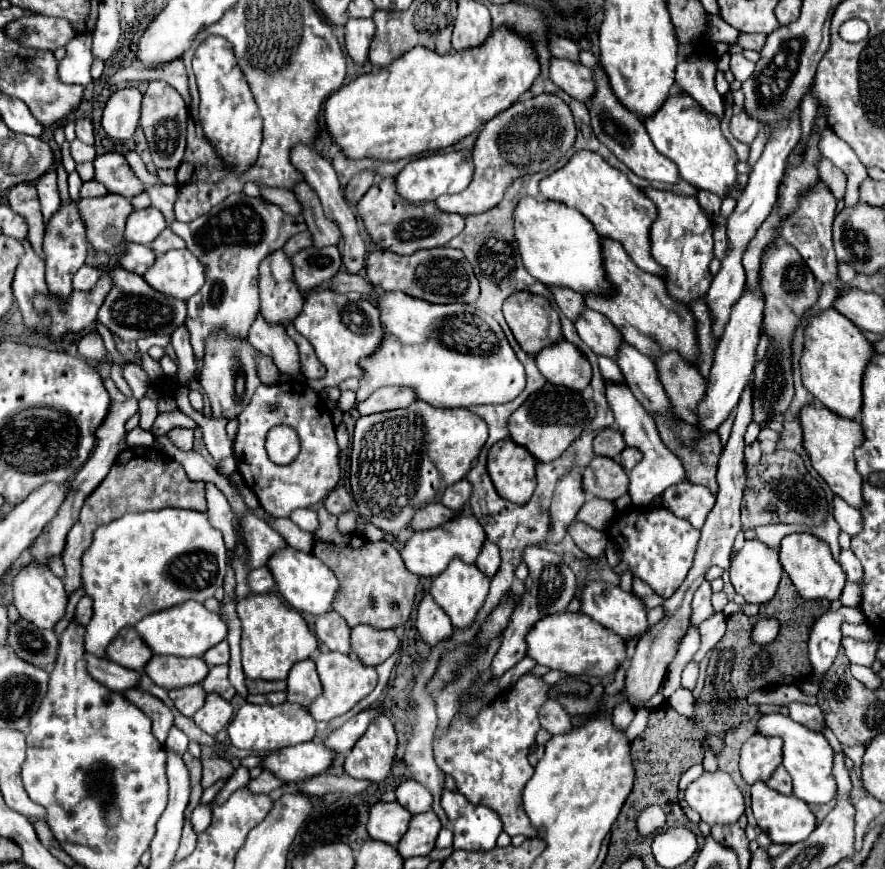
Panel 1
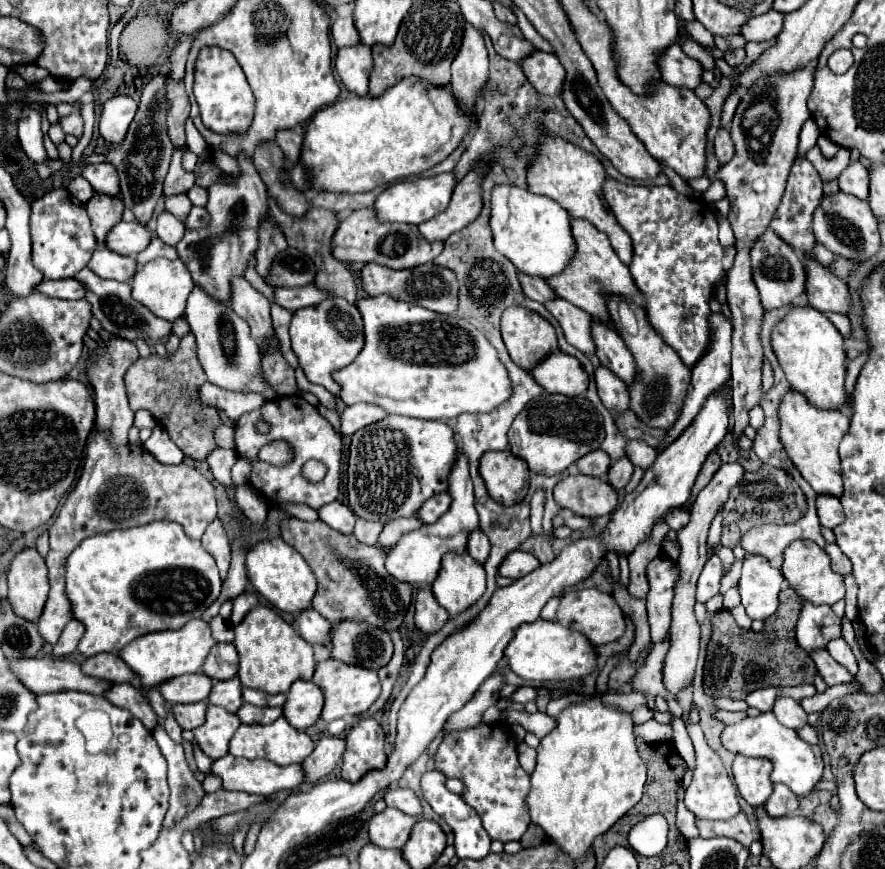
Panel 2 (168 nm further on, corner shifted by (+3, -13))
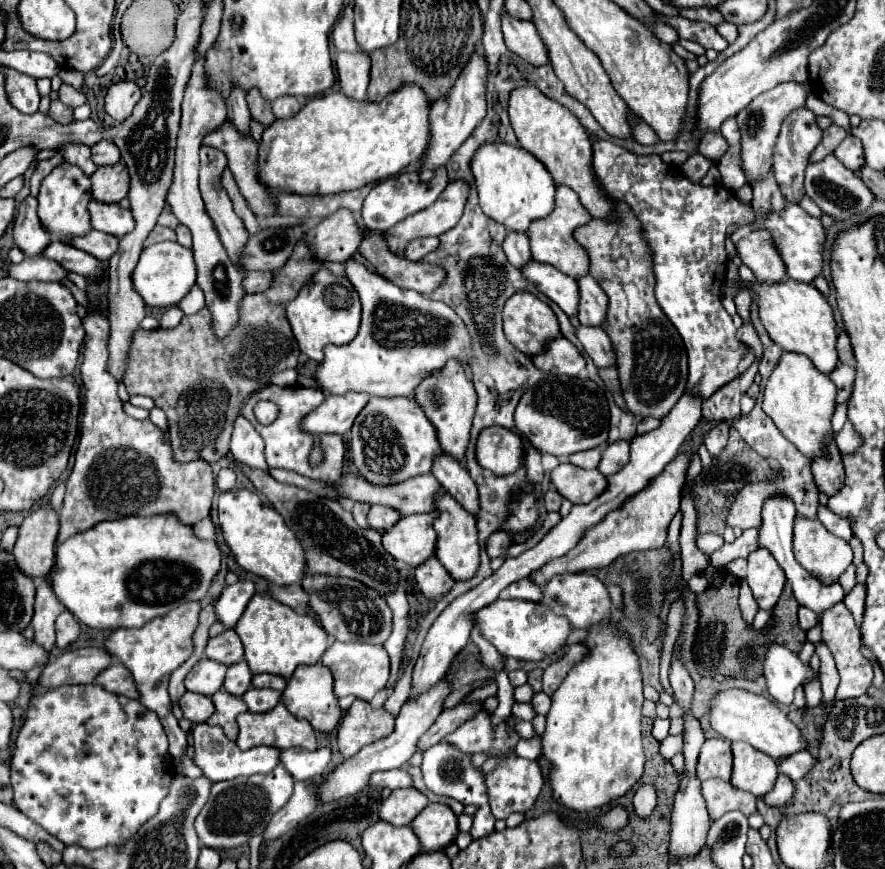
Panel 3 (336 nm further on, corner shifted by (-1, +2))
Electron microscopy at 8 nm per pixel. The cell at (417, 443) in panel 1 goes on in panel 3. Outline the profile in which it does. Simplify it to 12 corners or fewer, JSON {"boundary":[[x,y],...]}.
{"boundary":[[408,396],[370,398],[352,462],[372,484],[430,474],[434,426]]}

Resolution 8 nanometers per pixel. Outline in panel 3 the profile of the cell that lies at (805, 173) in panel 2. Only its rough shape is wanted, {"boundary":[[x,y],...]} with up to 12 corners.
{"boundary":[[792,110],[774,148],[786,200],[804,196],[804,168],[822,140],[816,114]]}

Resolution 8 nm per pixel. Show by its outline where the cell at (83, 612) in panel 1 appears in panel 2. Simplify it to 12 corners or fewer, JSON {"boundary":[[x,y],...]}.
{"boundary":[[78,619],[64,627],[54,655],[62,657],[76,651],[84,635]]}

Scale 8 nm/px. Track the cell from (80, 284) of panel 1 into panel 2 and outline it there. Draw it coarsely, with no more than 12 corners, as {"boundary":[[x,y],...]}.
{"boundary":[[76,279],[42,281],[36,291],[58,299],[84,299]]}

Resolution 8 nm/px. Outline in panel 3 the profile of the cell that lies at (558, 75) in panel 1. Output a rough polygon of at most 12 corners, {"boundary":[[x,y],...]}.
{"boundary":[[502,8],[506,46],[528,64],[548,64],[532,22]]}

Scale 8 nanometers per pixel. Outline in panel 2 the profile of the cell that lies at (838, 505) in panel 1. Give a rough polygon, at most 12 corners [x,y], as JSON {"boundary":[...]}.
{"boundary":[[818,495],[822,527],[834,529],[844,521],[836,497]]}

